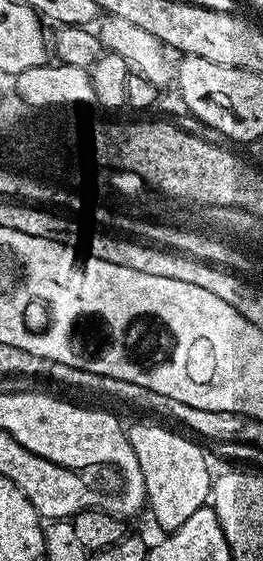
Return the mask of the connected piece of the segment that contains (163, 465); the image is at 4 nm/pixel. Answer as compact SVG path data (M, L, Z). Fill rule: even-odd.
M138 422L128 430L132 452L136 452L140 472L144 472L148 510L154 513L162 532L180 528L180 524L184 524L192 512L207 505L212 498L212 473L206 463L206 454L193 437L182 434L166 426L149 426L146 422Z

